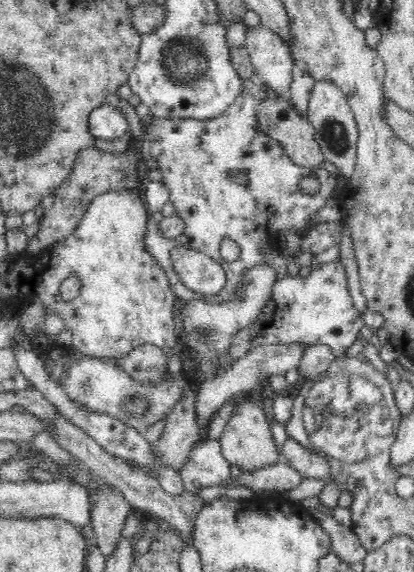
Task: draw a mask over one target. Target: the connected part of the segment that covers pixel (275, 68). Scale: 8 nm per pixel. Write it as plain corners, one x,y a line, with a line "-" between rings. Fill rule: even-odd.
260,24
247,27
244,48
249,53
253,71
275,93
290,97
292,67
291,48
277,32

